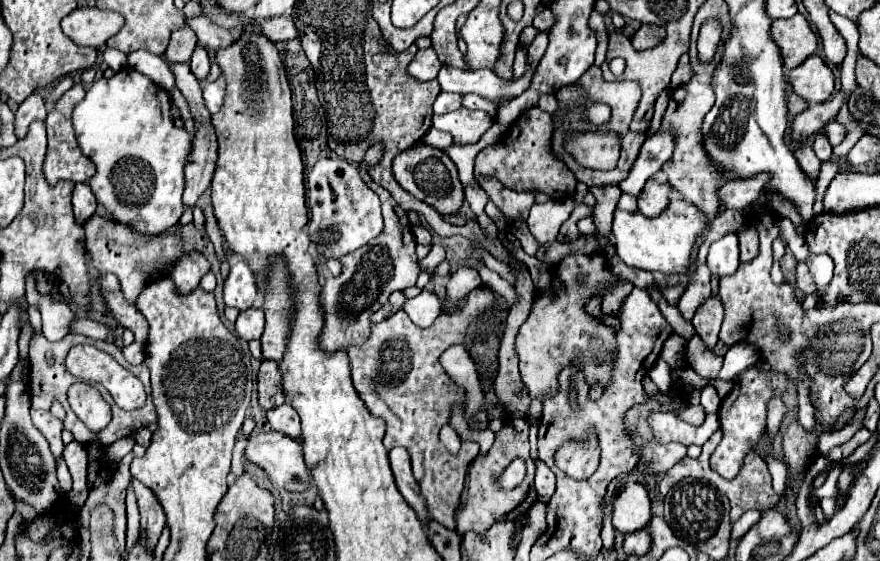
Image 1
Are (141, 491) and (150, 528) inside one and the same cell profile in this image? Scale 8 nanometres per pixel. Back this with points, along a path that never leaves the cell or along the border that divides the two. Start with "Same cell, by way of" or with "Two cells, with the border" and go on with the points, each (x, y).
Same cell, by way of (150, 521)

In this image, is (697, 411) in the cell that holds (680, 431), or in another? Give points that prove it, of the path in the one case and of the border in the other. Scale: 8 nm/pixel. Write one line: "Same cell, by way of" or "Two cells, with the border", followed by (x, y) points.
Two cells, with the border (679, 415), (679, 417), (684, 422), (689, 422), (694, 426), (701, 426), (704, 423), (707, 413)

